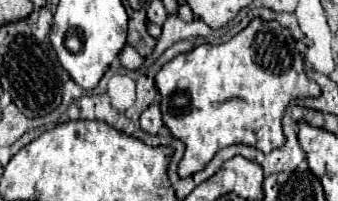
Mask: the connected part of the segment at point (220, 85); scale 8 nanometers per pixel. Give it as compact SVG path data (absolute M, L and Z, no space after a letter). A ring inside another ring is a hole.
M253 18L245 30L223 44L199 44L187 54L179 54L169 60L155 76L157 90L161 94L161 114L165 126L175 138L185 144L185 156L179 164L179 176L187 178L203 170L211 158L233 144L249 144L261 152L271 152L285 144L285 134L281 130L281 118L295 98L319 96L321 88L307 78L303 68L303 56L299 54L293 36L279 22L267 22L263 18Z

